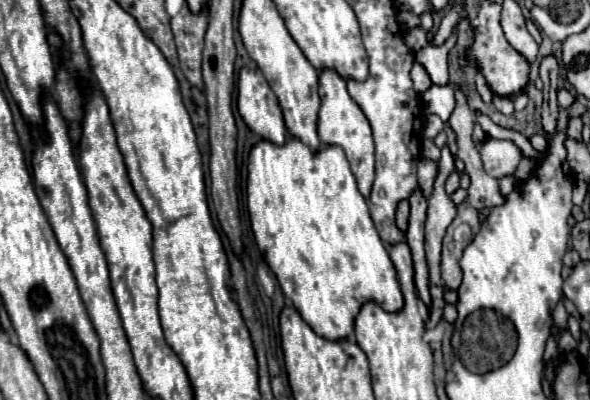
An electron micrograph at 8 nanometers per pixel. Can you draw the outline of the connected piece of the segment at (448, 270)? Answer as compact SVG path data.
M468 203L458 205L458 215L450 223L446 237L444 237L444 247L442 247L442 279L446 289L456 291L462 283L462 271L458 261L462 259L464 249L472 239L476 237L480 229L480 217L478 211Z

